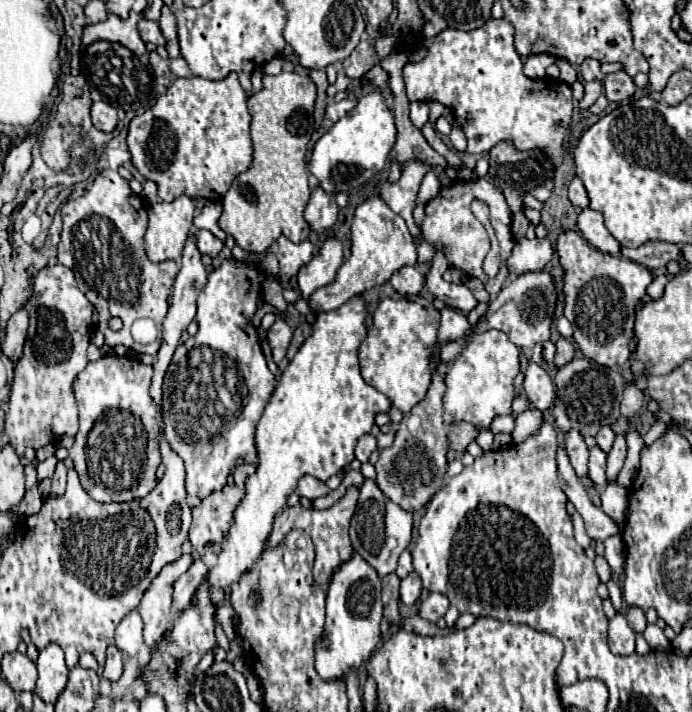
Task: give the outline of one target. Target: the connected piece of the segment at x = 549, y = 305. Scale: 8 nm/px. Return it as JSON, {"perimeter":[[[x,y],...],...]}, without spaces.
{"perimeter":[[[527,271],[503,285],[499,295],[489,303],[485,315],[471,325],[471,333],[483,333],[489,329],[499,329],[523,349],[531,349],[541,341],[549,339],[549,327],[553,323],[553,313],[557,305],[557,291],[553,275],[549,271]]]}

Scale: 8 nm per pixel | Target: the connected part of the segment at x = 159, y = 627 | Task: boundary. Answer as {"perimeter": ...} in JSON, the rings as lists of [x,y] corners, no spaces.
{"perimeter":[[[181,555],[177,561],[165,565],[161,573],[153,579],[151,587],[145,591],[139,613],[143,617],[145,629],[143,637],[149,647],[155,647],[159,639],[163,639],[167,631],[167,623],[171,619],[171,597],[173,597],[173,583],[187,571],[187,567],[193,563],[193,555]]]}

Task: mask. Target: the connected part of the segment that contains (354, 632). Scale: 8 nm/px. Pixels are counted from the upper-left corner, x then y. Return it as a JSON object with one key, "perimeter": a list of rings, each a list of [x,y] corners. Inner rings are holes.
{"perimeter":[[[357,553],[337,567],[327,587],[327,635],[317,643],[315,667],[323,679],[341,679],[349,669],[359,669],[359,665],[369,659],[371,651],[379,643],[379,623],[381,623],[381,581],[377,571]]]}

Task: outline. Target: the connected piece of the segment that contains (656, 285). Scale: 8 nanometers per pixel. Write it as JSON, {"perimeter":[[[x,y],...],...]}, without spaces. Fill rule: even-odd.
{"perimeter":[[[663,273],[657,275],[657,277],[651,281],[651,285],[647,287],[647,295],[649,295],[651,299],[659,299],[659,295],[663,295],[665,283],[667,283],[667,277],[665,277]]]}

